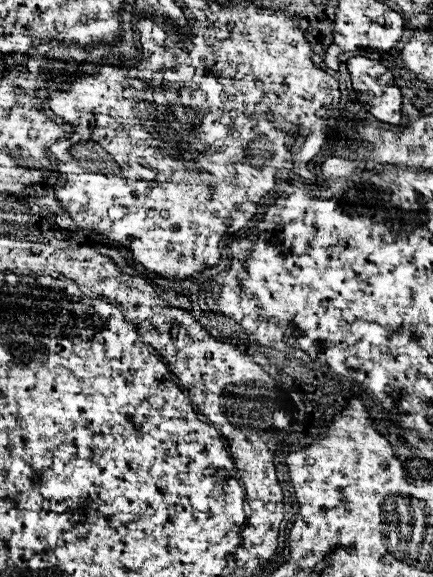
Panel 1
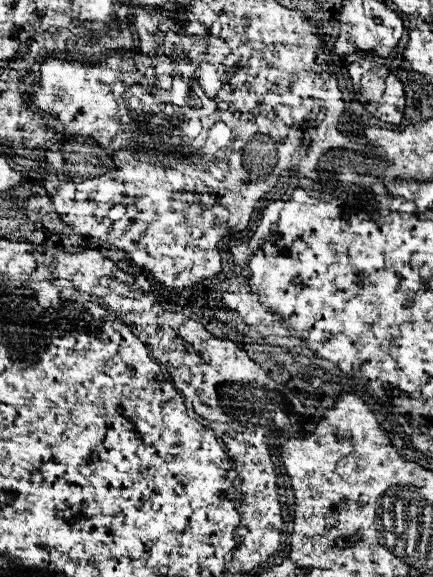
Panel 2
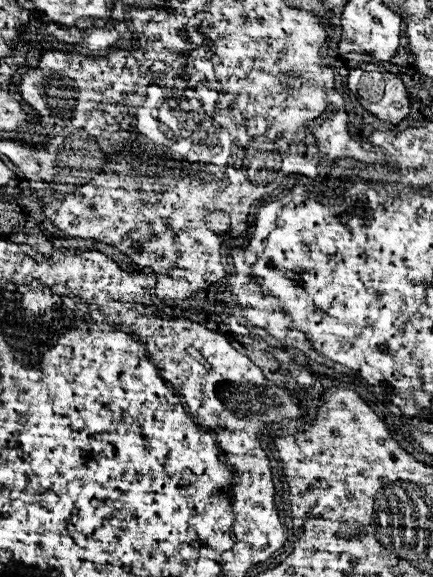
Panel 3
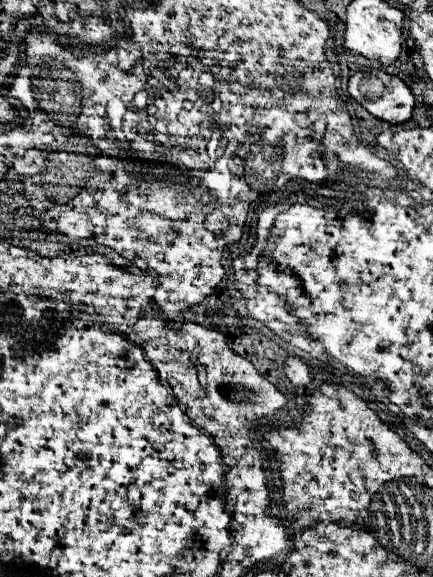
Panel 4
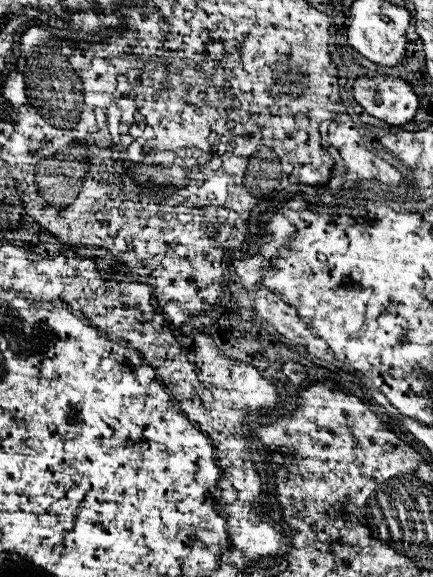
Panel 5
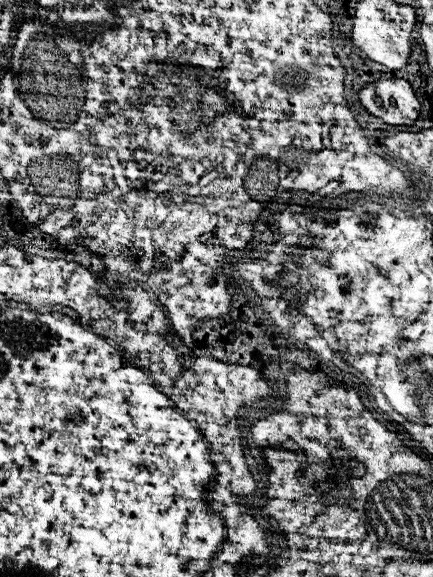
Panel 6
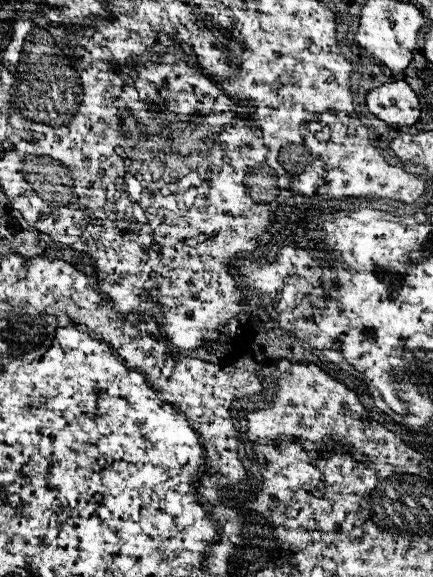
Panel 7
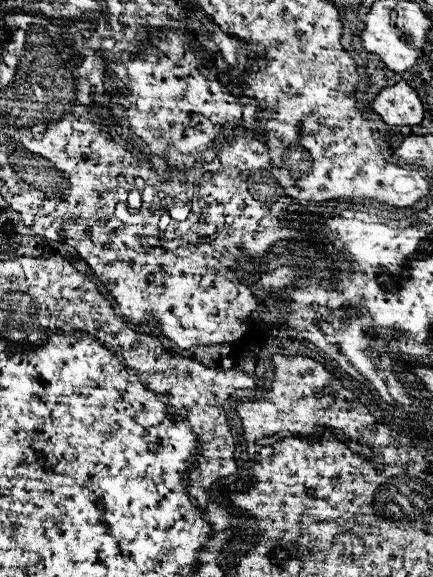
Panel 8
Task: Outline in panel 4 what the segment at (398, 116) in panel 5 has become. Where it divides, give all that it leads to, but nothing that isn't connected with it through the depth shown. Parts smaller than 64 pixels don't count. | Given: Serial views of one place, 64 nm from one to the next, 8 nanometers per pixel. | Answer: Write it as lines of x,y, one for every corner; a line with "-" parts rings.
380,70
356,72
350,78
348,92
372,116
390,124
408,122
416,106
410,88
400,78
384,74

